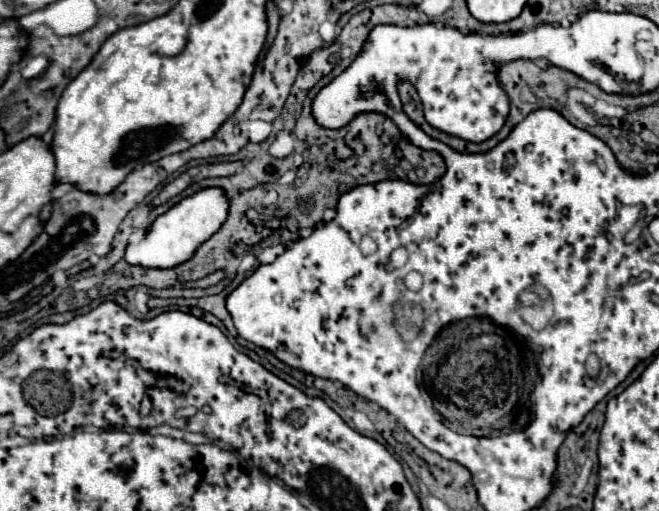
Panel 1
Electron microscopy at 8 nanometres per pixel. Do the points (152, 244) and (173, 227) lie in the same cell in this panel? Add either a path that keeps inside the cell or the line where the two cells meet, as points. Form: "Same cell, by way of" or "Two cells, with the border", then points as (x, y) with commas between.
Same cell, by way of (164, 239)

